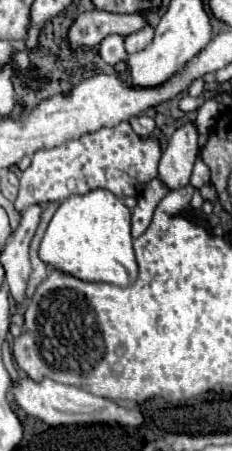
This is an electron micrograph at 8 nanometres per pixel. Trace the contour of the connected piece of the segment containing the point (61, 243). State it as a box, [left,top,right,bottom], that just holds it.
[40,189,138,287]

